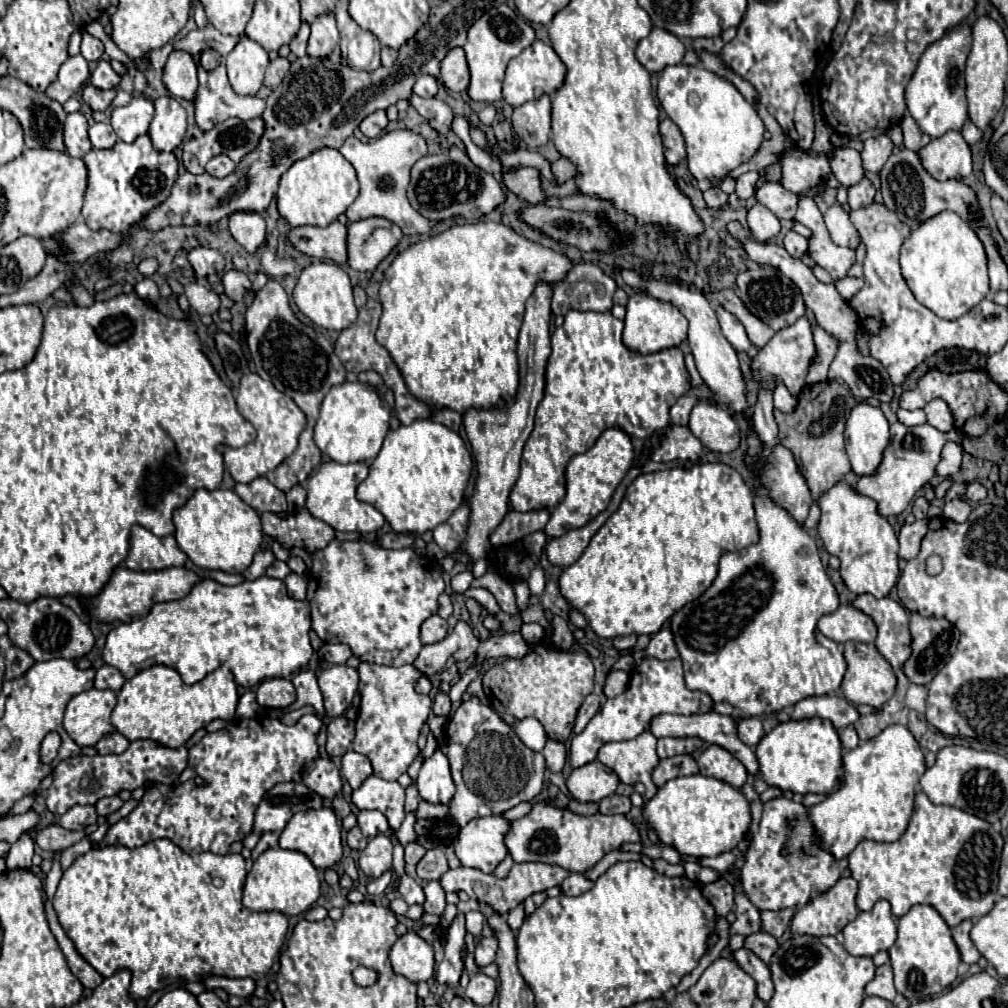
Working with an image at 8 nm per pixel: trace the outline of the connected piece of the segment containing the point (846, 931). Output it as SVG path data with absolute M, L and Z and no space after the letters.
M879 900L873 910L859 912L859 916L843 928L843 936L843 946L851 956L875 956L881 950L889 950L897 940L897 920L891 914L891 904L887 900Z

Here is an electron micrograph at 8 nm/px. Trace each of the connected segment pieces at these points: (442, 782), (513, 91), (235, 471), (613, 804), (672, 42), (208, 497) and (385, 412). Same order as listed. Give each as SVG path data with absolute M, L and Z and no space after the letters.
M435 750L419 770L417 778L419 796L433 804L449 804L455 794L455 784L449 770L449 760L441 750Z
M535 40L529 48L525 48L519 56L515 56L509 66L507 66L507 76L503 80L503 100L511 106L521 106L529 100L535 100L539 98L541 94L553 94L565 80L565 64L561 62L561 58L557 56L557 52L541 42L541 40Z
M247 372L243 374L239 394L237 394L237 408L245 420L249 420L255 430L257 438L253 444L245 444L241 448L225 448L225 468L233 476L235 482L251 482L259 476L267 476L267 472L275 470L285 458L289 458L297 450L299 434L303 432L307 418L303 410L283 392L279 392L271 382L263 380L259 374Z
M611 794L599 802L601 814L627 814L631 810L631 800L627 796Z
M653 28L637 46L637 60L647 72L661 72L669 64L681 64L685 44L667 30Z
M195 490L195 494L175 510L173 522L179 548L193 560L195 566L205 570L241 574L251 566L253 556L263 542L259 514L247 506L233 490Z
M345 382L329 390L321 404L319 420L315 424L315 444L323 454L339 464L373 460L389 432L389 408L379 394L361 382Z

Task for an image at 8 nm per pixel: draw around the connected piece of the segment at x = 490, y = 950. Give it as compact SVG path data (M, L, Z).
M483 936L475 946L475 962L477 962L477 966L483 968L483 966L495 962L497 948L499 948L497 936Z

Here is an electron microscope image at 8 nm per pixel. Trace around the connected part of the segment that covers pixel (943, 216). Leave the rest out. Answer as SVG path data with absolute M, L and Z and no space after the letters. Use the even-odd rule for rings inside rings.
M939 212L933 218L921 222L915 230L911 230L909 238L901 246L901 272L915 294L915 298L933 310L937 316L955 320L967 314L973 306L977 306L989 294L989 276L987 276L987 256L981 240L975 236L975 230L955 212Z

